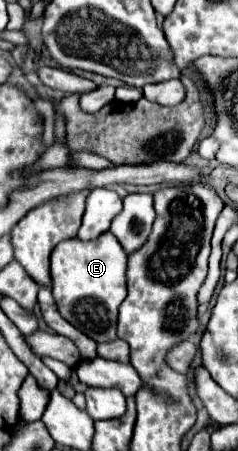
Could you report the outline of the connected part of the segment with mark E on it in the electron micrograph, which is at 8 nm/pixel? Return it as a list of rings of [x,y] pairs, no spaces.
[[[110,231],[102,233],[96,241],[80,241],[78,237],[60,241],[50,257],[50,279],[58,311],[68,323],[92,337],[96,343],[116,339],[118,307],[126,297],[126,253],[124,249],[120,249],[120,243],[116,241],[116,237],[112,237]]]

